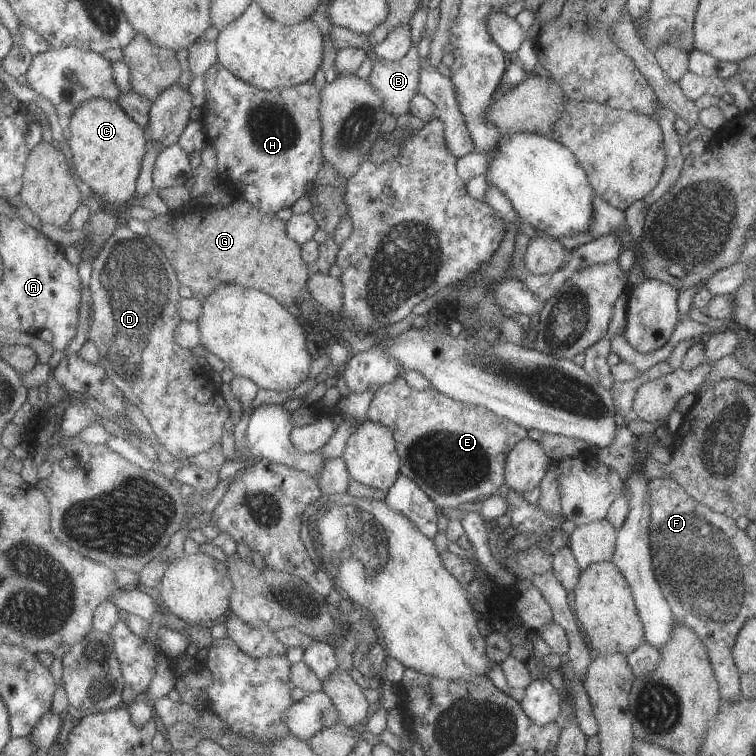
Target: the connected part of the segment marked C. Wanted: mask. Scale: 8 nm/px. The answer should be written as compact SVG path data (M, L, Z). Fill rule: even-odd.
M105 97L92 98L78 104L78 107L75 107L69 119L71 137L68 143L72 150L72 160L79 178L81 178L91 190L98 194L101 203L110 202L115 204L122 211L124 207L137 202L138 180L142 171L145 155L148 151L146 128L141 126L136 120L133 120L133 118L123 110L119 101Z

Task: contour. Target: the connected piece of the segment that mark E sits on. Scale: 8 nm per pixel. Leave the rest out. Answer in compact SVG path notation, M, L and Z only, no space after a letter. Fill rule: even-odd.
M404 376L375 391L367 418L392 429L401 457L401 474L420 484L441 508L482 501L500 493L505 457L528 431L483 405L453 400L433 387L417 390L407 384Z

